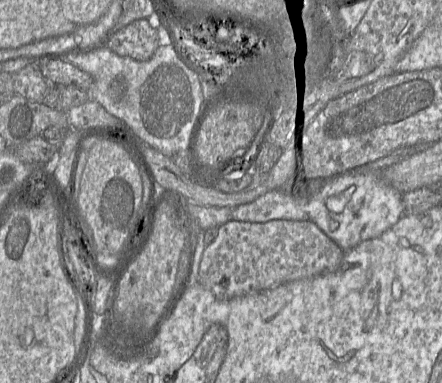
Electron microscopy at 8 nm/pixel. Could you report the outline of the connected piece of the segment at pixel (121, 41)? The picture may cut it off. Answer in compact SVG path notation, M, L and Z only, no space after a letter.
M139 19L119 30L113 29L105 45L119 56L148 61L159 47L159 35L148 19Z

